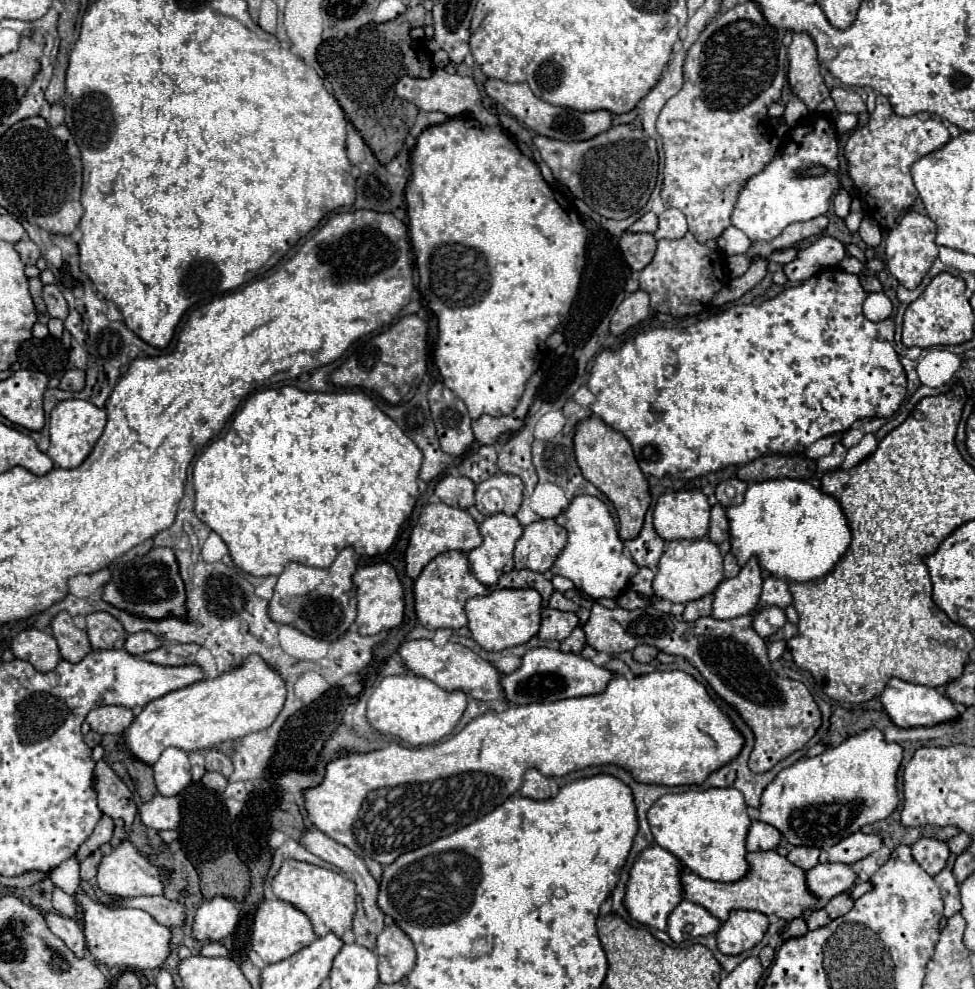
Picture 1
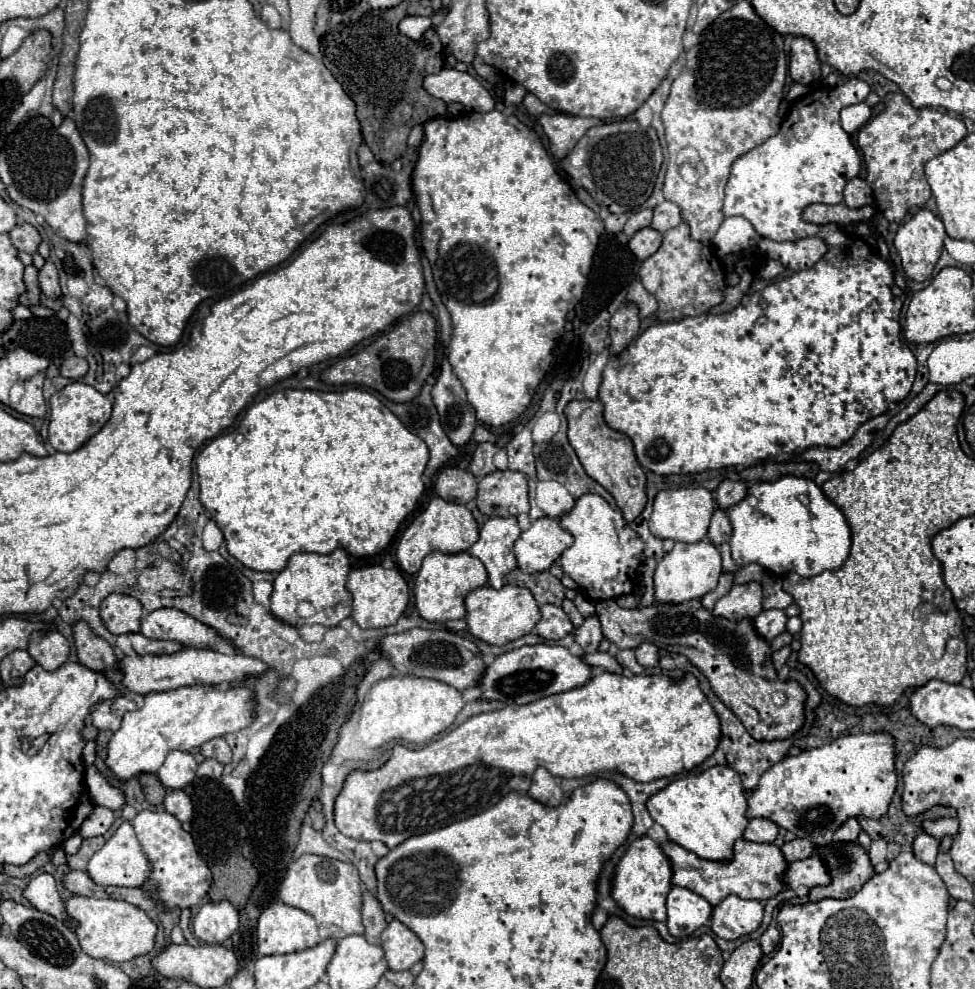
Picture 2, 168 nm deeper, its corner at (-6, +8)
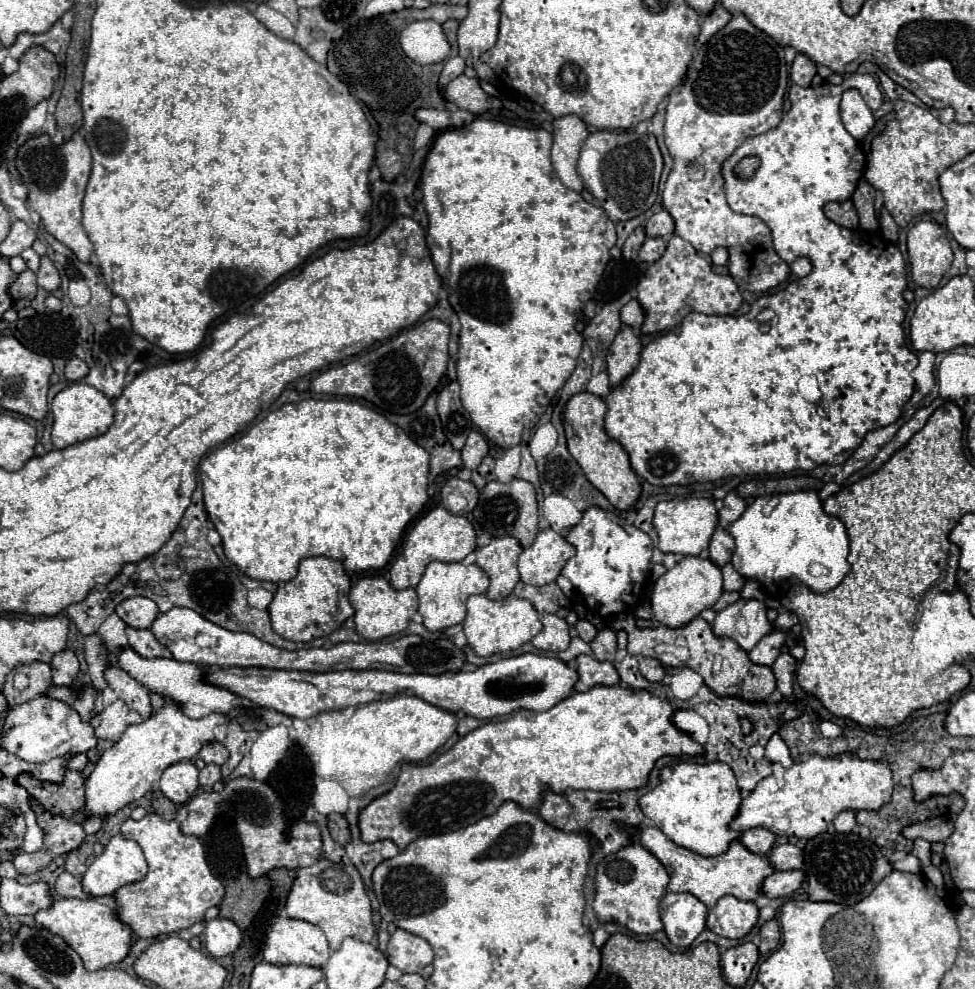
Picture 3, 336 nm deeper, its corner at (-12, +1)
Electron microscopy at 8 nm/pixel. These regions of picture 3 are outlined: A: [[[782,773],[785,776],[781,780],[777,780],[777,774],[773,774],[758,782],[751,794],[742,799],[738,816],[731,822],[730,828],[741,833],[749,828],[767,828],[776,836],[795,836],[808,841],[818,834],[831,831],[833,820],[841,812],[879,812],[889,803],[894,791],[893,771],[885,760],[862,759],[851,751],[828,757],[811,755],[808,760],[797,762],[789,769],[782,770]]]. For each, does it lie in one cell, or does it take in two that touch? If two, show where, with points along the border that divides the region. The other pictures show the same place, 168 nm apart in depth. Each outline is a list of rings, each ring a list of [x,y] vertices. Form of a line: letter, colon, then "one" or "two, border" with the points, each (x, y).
A: one

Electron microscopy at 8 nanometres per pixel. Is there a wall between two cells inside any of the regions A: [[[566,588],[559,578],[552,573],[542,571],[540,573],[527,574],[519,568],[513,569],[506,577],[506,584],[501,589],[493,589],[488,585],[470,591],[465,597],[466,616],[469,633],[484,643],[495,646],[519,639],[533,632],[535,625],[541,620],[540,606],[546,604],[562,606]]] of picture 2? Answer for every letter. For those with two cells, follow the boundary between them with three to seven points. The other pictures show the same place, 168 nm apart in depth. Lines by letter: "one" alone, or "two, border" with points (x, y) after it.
A: two, border (506, 584), (525, 587), (540, 605)

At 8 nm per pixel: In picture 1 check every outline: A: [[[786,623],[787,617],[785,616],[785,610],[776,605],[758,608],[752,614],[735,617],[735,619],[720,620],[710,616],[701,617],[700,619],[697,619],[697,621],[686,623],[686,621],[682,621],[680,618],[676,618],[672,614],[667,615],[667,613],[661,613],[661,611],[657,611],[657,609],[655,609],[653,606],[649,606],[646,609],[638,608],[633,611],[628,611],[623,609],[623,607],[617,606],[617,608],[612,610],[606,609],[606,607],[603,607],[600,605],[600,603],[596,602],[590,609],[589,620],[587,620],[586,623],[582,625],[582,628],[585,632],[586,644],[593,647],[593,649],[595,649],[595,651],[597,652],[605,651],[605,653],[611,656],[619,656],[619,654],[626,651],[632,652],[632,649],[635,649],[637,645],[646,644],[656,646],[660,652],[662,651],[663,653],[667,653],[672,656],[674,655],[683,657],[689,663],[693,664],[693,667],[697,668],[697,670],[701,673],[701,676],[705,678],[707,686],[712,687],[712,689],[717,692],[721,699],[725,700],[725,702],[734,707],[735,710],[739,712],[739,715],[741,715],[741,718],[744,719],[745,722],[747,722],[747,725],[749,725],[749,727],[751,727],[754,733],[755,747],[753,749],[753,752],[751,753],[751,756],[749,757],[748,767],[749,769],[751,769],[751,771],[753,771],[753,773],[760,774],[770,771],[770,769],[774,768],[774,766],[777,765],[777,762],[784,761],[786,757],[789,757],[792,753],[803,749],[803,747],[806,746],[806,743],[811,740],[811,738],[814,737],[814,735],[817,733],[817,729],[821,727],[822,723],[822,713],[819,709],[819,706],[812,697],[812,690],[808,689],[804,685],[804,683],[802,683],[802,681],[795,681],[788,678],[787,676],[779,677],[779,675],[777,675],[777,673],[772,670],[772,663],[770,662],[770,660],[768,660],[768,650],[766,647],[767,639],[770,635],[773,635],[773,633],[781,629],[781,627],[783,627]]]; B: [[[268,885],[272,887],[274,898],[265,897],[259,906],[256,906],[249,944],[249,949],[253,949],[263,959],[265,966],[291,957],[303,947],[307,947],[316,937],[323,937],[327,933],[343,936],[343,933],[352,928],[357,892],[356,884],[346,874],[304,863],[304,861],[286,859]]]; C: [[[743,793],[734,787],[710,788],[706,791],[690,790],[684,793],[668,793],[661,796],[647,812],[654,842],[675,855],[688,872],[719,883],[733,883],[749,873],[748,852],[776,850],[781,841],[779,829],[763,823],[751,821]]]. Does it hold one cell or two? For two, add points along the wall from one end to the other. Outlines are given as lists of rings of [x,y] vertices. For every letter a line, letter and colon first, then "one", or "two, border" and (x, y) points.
A: two, border (753, 613), (751, 627), (766, 640)
B: two, border (274, 898), (280, 898), (294, 904), (309, 919), (316, 936)
C: two, border (752, 821), (748, 827), (745, 840), (747, 852)

